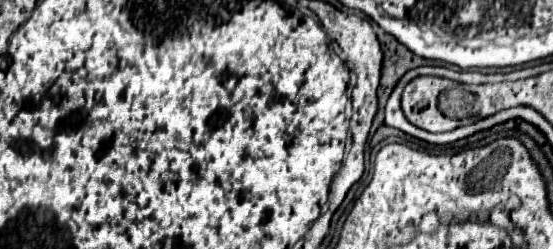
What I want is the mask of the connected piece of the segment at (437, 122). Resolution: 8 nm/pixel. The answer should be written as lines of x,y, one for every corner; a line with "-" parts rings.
436,76
414,78
402,94
402,110
406,118
428,132
448,132
458,128
458,120
450,120
438,110
438,96
450,86
452,82

